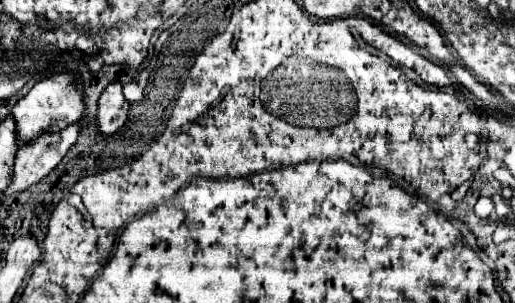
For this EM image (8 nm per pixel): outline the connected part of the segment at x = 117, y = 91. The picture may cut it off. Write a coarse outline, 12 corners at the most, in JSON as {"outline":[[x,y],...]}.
{"outline":[[120,82],[108,84],[98,100],[98,132],[114,134],[130,104]]}

